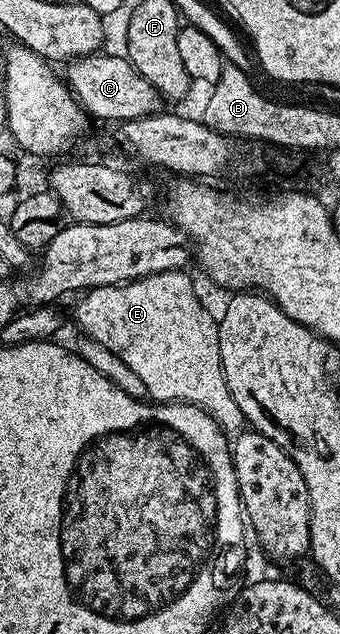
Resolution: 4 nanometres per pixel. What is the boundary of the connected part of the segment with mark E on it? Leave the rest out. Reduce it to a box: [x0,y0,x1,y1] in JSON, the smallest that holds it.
[76,270,246,435]

